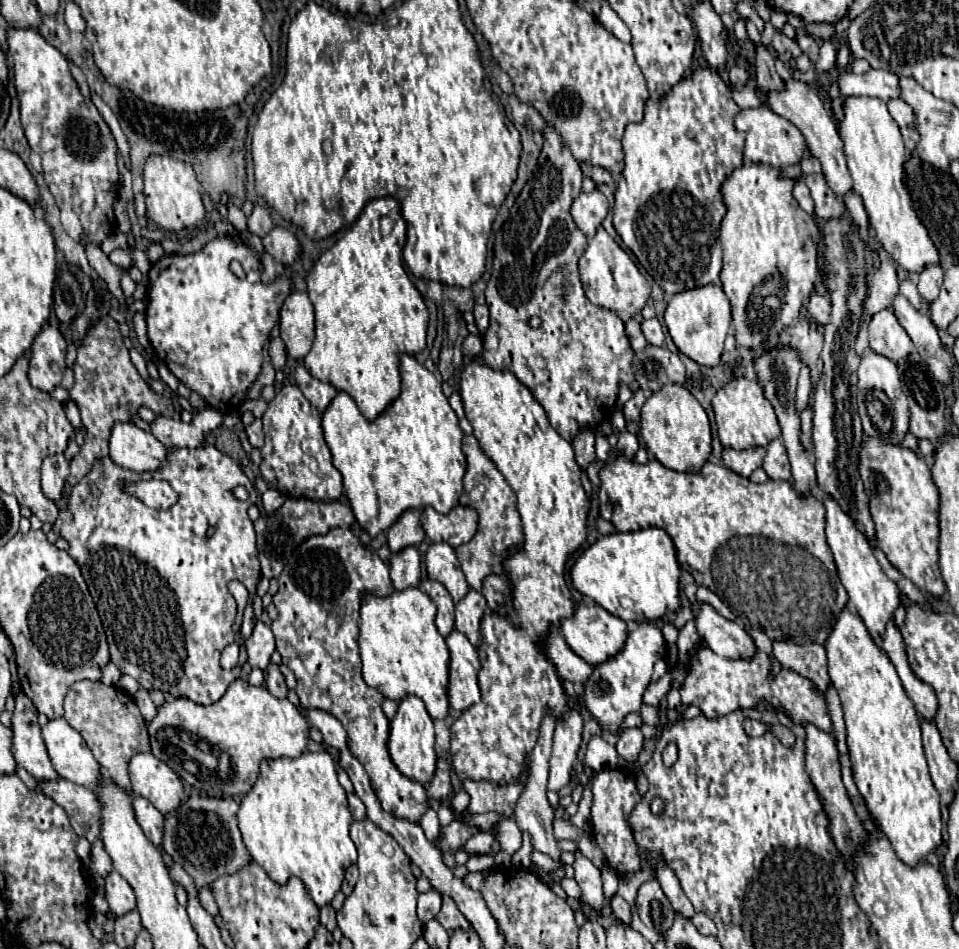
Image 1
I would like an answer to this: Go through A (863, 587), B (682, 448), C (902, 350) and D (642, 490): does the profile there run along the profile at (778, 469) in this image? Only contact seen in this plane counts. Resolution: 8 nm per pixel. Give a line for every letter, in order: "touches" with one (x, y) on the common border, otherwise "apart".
A: apart
B: apart
C: apart
D: touches (779, 480)

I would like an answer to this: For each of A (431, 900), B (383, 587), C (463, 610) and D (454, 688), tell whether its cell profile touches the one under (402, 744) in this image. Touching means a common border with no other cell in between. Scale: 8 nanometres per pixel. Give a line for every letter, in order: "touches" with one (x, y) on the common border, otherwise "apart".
A: apart
B: touches (395, 764)
C: apart
D: apart

